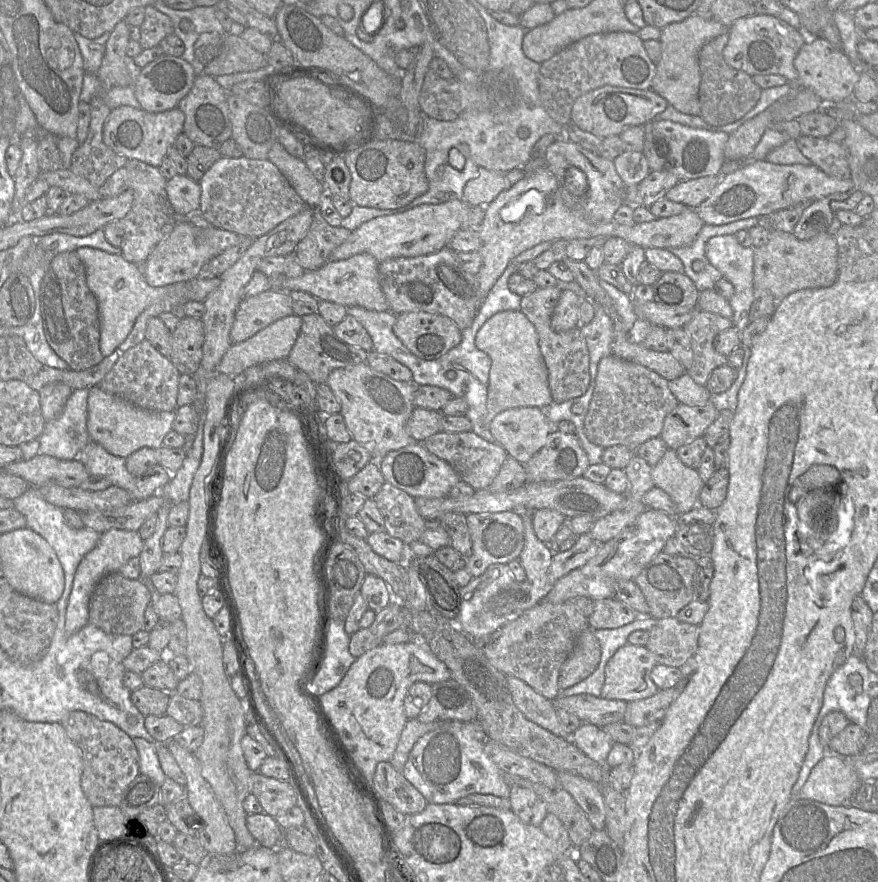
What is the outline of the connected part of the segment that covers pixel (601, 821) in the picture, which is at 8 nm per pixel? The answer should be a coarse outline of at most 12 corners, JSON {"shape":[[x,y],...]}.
{"shape":[[558,771],[561,787],[576,800],[595,830],[606,827],[599,785]]}

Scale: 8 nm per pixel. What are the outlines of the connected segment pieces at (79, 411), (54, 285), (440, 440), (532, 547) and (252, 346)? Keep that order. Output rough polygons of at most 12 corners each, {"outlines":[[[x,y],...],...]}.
{"outlines":[[[89,389],[45,422],[38,454],[74,460],[91,441]],[[76,251],[50,259],[43,331],[72,371],[103,360],[98,302]],[[472,431],[422,443],[475,491],[487,489],[505,449]],[[518,511],[524,525],[519,560],[526,580],[547,572],[554,552],[538,539],[531,511]],[[292,314],[232,344],[216,374],[285,360],[302,318]]]}

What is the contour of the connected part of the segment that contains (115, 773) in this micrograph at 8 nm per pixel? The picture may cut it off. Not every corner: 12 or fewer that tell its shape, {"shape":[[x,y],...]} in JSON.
{"shape":[[84,711],[60,721],[80,749],[81,787],[119,806],[140,773],[132,738]]}

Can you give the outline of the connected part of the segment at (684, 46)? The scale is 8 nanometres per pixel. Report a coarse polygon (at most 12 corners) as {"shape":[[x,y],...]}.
{"shape":[[693,13],[662,28],[651,89],[700,115],[699,53],[726,32]]}

